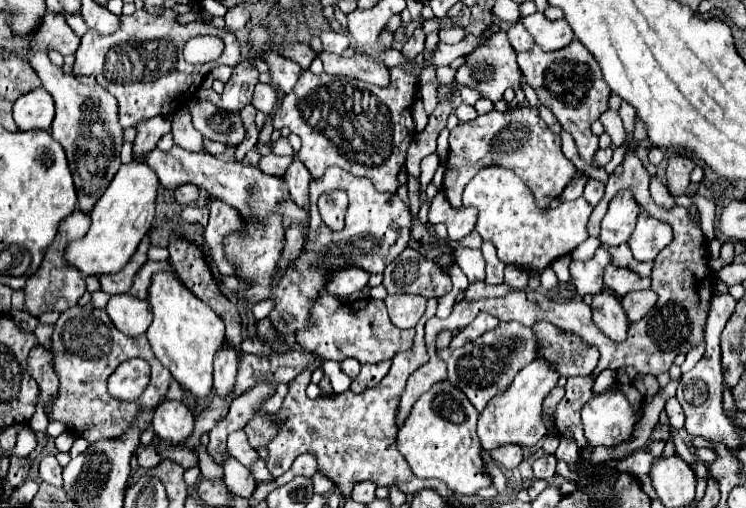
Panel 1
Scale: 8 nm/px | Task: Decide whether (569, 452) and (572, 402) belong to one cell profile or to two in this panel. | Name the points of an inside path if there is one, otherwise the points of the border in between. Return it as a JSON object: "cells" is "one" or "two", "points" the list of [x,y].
{"cells":"two","points":[[560,436],[566,437],[569,440],[571,440],[572,438],[575,439],[577,445],[581,449]]}

